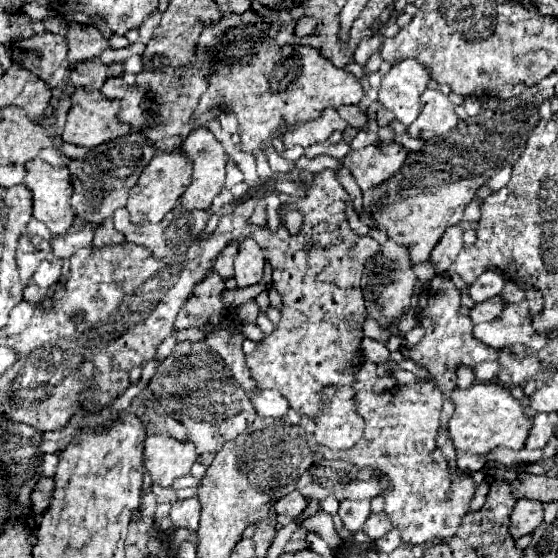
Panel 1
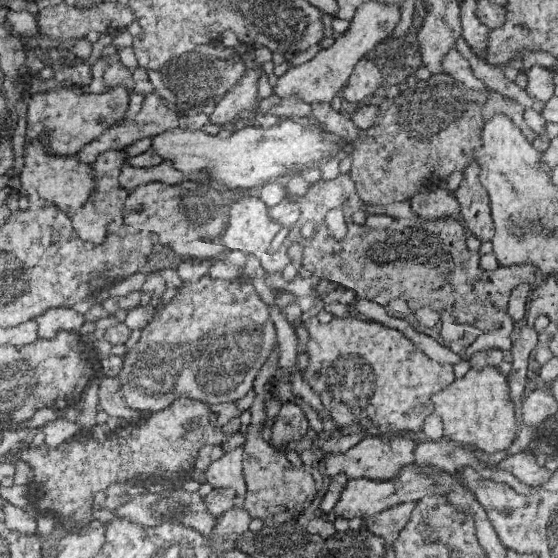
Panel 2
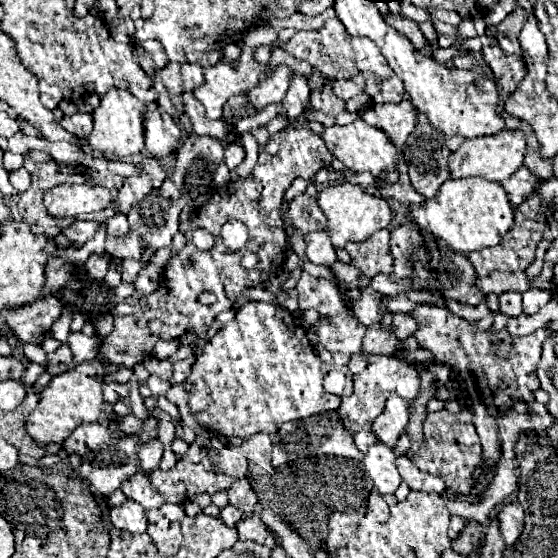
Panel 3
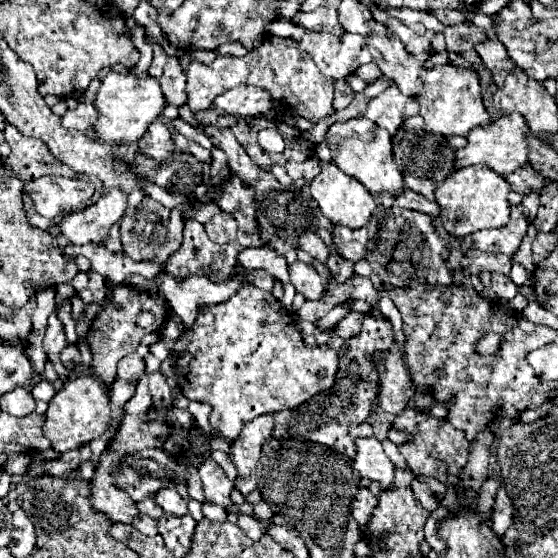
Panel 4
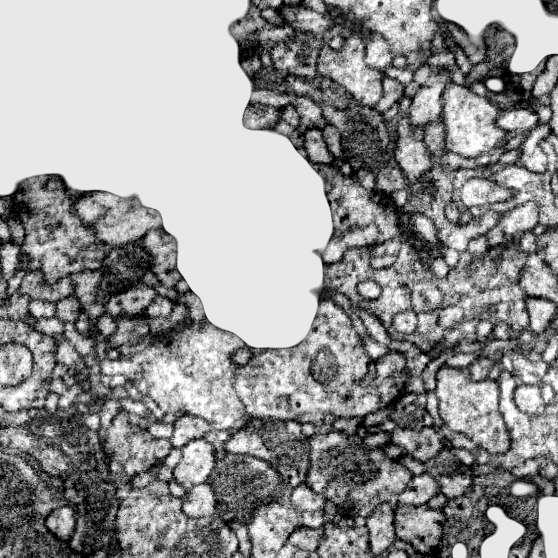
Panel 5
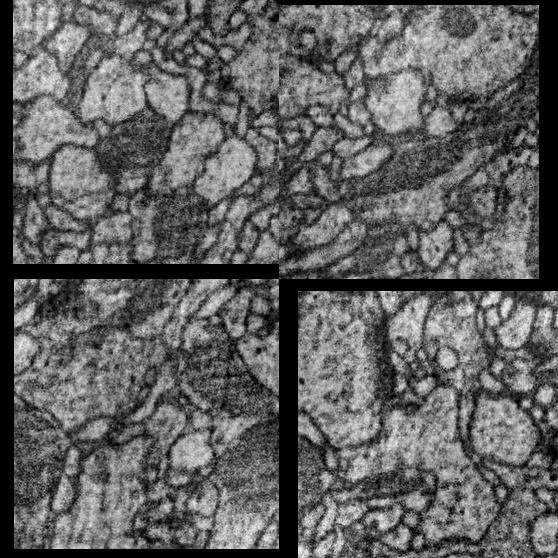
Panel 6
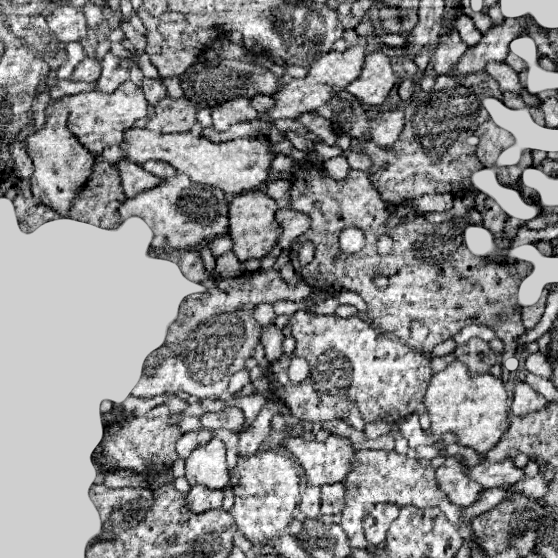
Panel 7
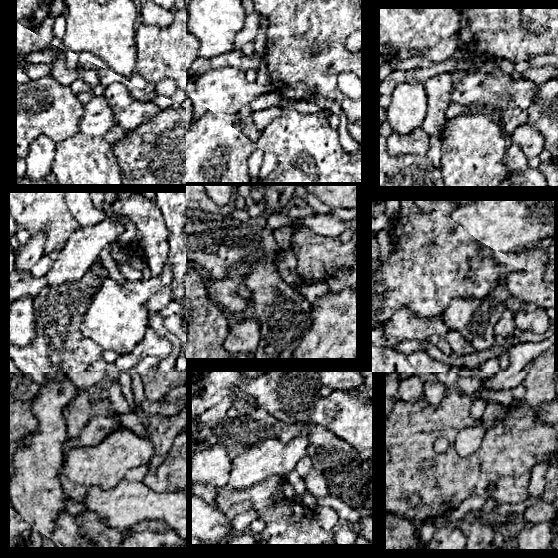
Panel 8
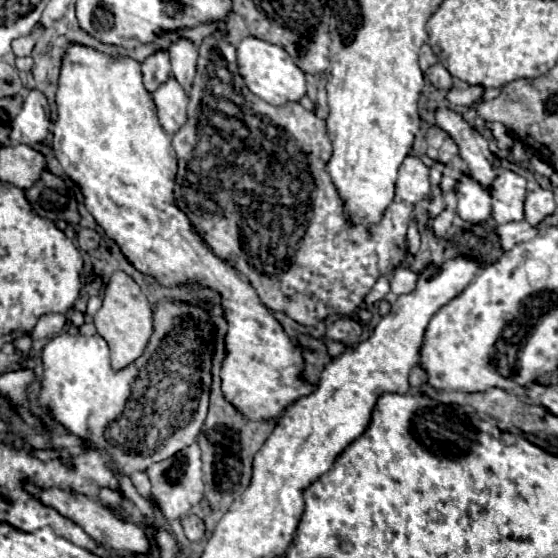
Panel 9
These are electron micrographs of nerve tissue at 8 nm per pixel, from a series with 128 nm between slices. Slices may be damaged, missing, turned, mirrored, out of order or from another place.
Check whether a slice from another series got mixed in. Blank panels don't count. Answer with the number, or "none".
9

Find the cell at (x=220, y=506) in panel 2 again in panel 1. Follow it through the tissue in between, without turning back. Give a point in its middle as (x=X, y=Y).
(x=185, y=513)

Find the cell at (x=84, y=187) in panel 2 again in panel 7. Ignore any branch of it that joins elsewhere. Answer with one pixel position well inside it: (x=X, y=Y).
(x=61, y=164)

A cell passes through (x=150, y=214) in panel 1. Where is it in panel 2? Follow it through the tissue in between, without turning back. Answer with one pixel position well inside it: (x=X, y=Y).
(x=318, y=80)

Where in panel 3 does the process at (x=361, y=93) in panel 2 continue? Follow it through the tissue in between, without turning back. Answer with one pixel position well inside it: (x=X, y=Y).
(x=221, y=82)

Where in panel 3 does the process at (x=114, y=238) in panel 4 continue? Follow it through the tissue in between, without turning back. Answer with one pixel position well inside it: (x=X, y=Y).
(x=117, y=226)

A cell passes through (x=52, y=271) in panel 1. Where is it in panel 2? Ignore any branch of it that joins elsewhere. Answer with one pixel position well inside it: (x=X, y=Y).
(x=120, y=334)

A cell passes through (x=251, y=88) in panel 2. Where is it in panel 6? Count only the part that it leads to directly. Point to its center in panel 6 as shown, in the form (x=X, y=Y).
(x=168, y=95)

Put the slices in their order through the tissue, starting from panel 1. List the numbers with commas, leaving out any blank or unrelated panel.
1, 6, 4, 3, 5, 8, 7, 2

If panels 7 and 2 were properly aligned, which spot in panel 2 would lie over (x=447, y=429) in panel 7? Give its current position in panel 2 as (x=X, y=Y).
(x=461, y=433)

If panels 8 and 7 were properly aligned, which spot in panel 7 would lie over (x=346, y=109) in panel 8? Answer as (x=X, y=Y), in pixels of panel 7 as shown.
(x=372, y=307)

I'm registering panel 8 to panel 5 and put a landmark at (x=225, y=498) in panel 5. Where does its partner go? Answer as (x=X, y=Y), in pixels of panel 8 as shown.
(x=432, y=142)

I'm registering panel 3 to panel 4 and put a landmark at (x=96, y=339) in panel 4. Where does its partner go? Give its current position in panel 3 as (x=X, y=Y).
(x=110, y=346)

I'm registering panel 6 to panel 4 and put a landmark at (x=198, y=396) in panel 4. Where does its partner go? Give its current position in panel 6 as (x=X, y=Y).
(x=377, y=408)

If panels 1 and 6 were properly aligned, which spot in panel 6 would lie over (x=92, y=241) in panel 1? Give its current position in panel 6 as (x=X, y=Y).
(x=104, y=225)

